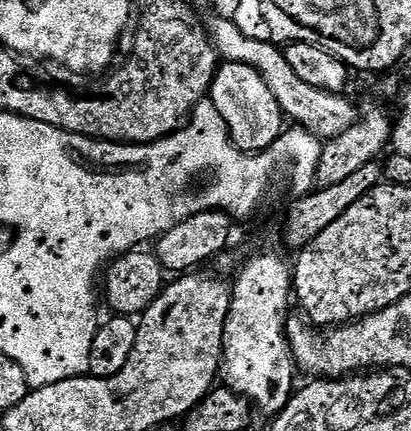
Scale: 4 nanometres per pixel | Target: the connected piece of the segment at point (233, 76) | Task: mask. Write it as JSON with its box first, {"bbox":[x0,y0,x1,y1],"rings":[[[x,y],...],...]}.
{"bbox":[208,62,283,153],"rings":[[[222,62],[218,66],[208,98],[213,100],[223,125],[229,130],[229,139],[241,151],[256,153],[266,151],[281,136],[283,112],[275,101],[275,93],[269,91],[267,81],[251,65]]]}

